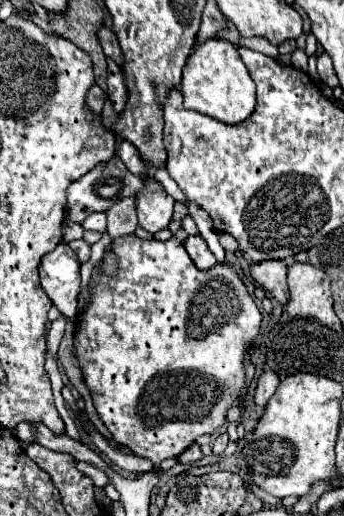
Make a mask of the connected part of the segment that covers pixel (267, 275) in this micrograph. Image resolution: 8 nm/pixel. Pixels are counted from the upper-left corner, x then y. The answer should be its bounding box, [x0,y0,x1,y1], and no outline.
[251,261,289,305]

